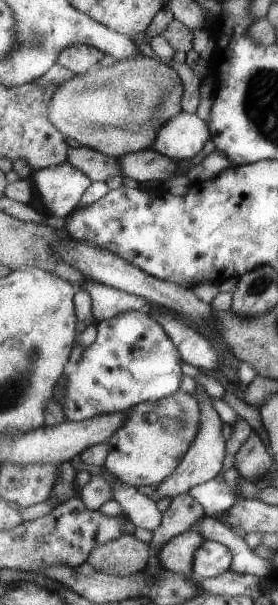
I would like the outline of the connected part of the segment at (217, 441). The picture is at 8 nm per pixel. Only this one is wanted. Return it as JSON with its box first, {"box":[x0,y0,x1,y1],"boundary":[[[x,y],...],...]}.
{"box":[151,384,226,501],"boundary":[[[197,384],[196,389],[198,389],[198,393],[200,394],[200,405],[203,407],[199,437],[196,438],[195,443],[192,444],[191,451],[183,457],[176,471],[172,472],[172,475],[168,477],[164,483],[160,483],[157,486],[157,491],[151,495],[156,501],[164,499],[164,497],[174,499],[179,495],[188,493],[200,484],[222,476],[225,462],[224,457],[226,457],[226,437],[224,437],[224,431],[222,431],[222,418],[221,415],[216,413],[216,408],[212,407],[212,403],[210,403],[210,399],[208,399],[210,395],[205,391],[205,387],[201,384]]]}

